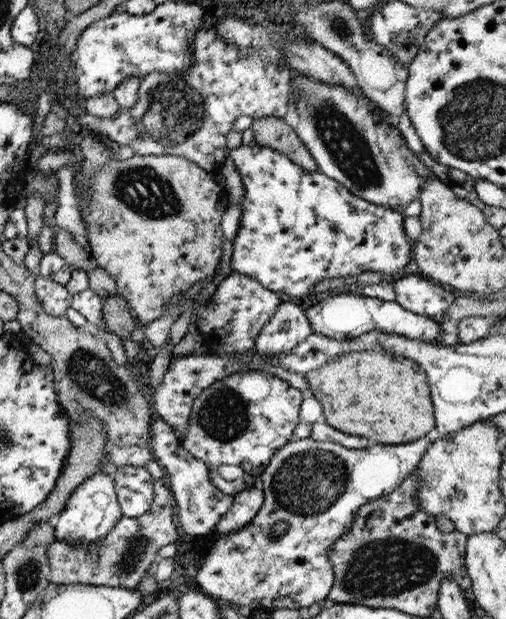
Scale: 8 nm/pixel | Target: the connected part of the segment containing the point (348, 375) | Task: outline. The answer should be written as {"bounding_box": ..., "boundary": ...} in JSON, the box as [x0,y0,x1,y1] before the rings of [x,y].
{"bounding_box":[304,351,433,445],"boundary":[[[357,351],[311,369],[304,378],[312,396],[323,407],[326,425],[341,433],[387,445],[409,443],[433,433],[433,408],[425,375],[413,361],[399,355]]]}

